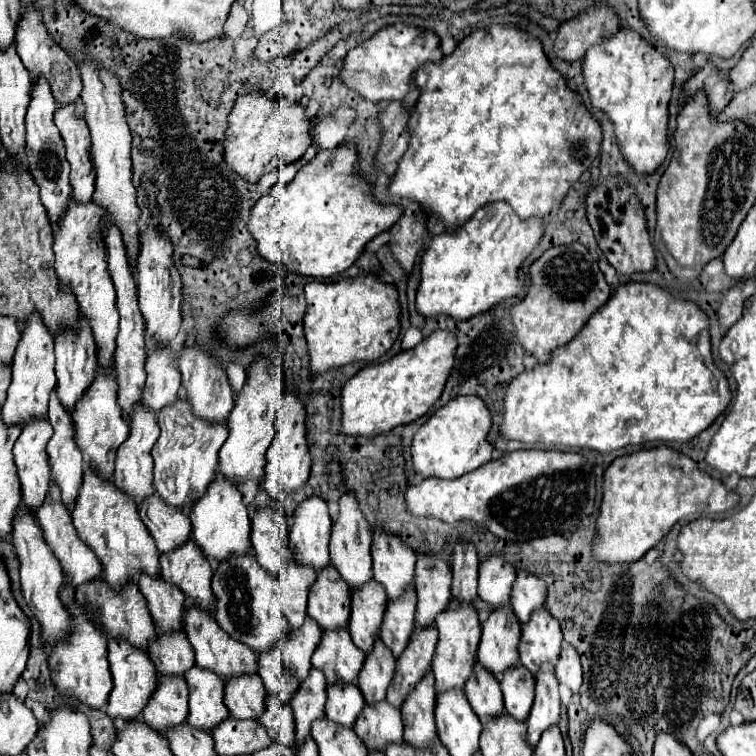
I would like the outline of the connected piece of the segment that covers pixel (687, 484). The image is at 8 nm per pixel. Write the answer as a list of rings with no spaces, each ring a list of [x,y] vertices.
[[[660,445],[654,449],[642,449],[624,457],[618,457],[610,463],[604,473],[604,497],[600,505],[600,517],[596,527],[596,543],[594,543],[594,559],[604,563],[634,563],[648,549],[652,549],[676,521],[688,515],[720,515],[732,509],[738,503],[738,493],[726,489],[726,485],[698,469],[696,463],[684,455],[674,451],[672,447]]]

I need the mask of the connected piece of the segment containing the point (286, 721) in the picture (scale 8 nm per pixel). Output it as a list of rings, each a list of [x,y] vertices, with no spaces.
[[[276,695],[266,697],[266,711],[260,717],[260,723],[266,727],[272,741],[278,741],[286,747],[294,745],[294,715],[288,703],[282,703]]]

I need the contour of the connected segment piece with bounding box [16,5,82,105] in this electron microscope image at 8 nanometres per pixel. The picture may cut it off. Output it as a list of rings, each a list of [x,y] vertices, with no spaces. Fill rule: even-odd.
[[[26,5],[24,7],[22,23],[18,23],[16,47],[18,47],[18,55],[20,55],[22,63],[30,71],[32,79],[38,79],[40,75],[44,75],[48,79],[50,87],[52,87],[54,99],[60,105],[68,105],[68,103],[72,103],[72,101],[76,101],[80,97],[82,79],[80,79],[78,65],[70,59],[70,55],[66,55],[66,51],[62,51],[58,41],[48,33],[48,29],[44,27],[44,21],[42,21],[42,11],[36,5]]]

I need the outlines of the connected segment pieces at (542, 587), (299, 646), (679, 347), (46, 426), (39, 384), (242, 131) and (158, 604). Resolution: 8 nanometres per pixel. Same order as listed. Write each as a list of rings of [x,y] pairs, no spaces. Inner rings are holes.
[[[518,569],[516,581],[510,593],[510,603],[520,623],[526,623],[530,619],[530,613],[542,607],[544,601],[546,601],[546,583],[534,573]]]
[[[306,617],[306,623],[298,631],[290,631],[286,643],[280,643],[280,651],[284,657],[284,665],[298,681],[304,681],[312,663],[310,657],[320,643],[322,629],[314,619]]]
[[[626,283],[620,285],[612,297],[606,301],[604,307],[600,307],[588,323],[582,327],[582,331],[566,343],[566,347],[558,347],[554,351],[554,357],[544,365],[534,365],[530,371],[520,373],[512,383],[508,385],[506,397],[504,397],[504,421],[500,425],[500,433],[506,439],[518,439],[532,447],[578,447],[578,449],[596,449],[600,453],[610,453],[616,449],[622,449],[626,445],[638,445],[646,441],[690,441],[700,431],[712,425],[712,421],[724,413],[724,409],[730,405],[732,389],[728,385],[726,375],[720,371],[720,367],[714,363],[712,357],[712,343],[710,343],[710,323],[708,315],[692,301],[680,301],[674,299],[668,291],[654,283]]]
[[[34,419],[22,427],[14,443],[14,461],[22,485],[22,501],[28,509],[36,511],[50,485],[50,463],[46,459],[46,443],[50,441],[52,427],[48,419]]]
[[[30,315],[30,323],[22,327],[22,337],[12,359],[12,383],[8,387],[8,397],[2,405],[2,419],[8,425],[24,425],[32,417],[44,417],[48,411],[48,397],[56,385],[54,375],[54,337],[42,327],[38,315]]]
[[[246,93],[236,99],[228,121],[226,163],[250,183],[256,183],[282,163],[298,161],[312,143],[312,121],[306,119],[306,109],[298,101],[290,103],[284,97],[268,99],[264,93]]]
[[[142,575],[142,579],[138,579],[138,587],[148,601],[148,609],[156,629],[160,631],[182,629],[186,597],[182,595],[182,591],[178,591],[178,587],[170,587],[170,583],[162,579],[162,575],[158,575],[158,579]]]

